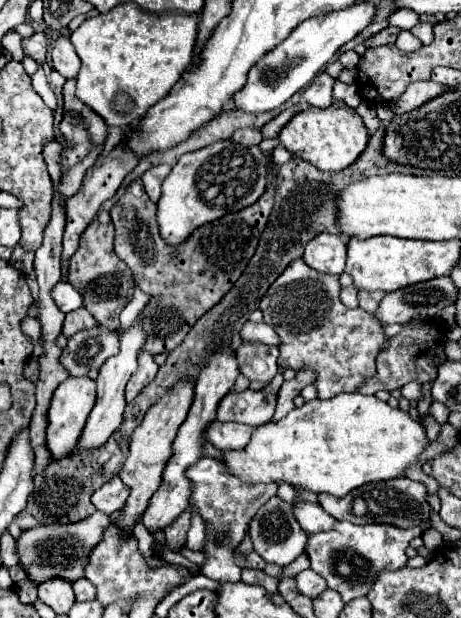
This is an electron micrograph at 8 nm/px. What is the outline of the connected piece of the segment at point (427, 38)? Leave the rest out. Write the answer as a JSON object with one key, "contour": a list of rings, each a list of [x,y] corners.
{"contour":[[[418,22],[412,30],[410,30],[416,38],[422,40],[422,44],[430,44],[434,40],[432,36],[432,24],[424,24],[424,22]]]}

